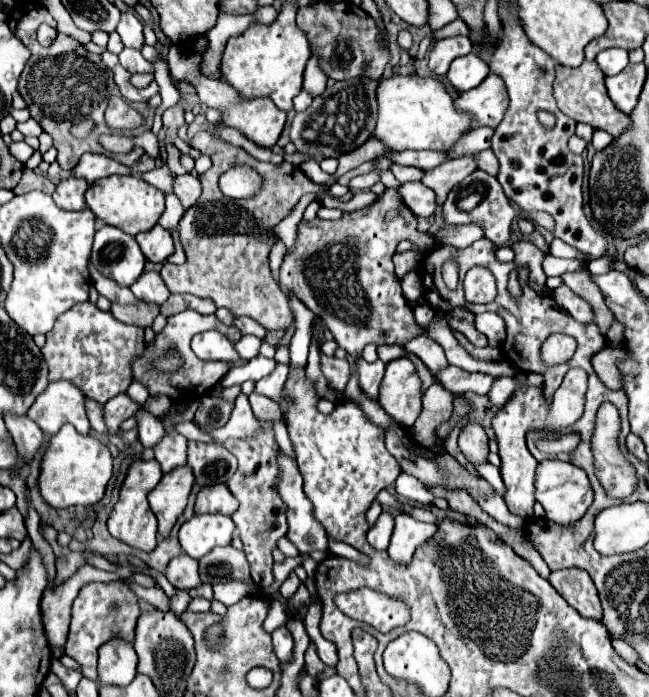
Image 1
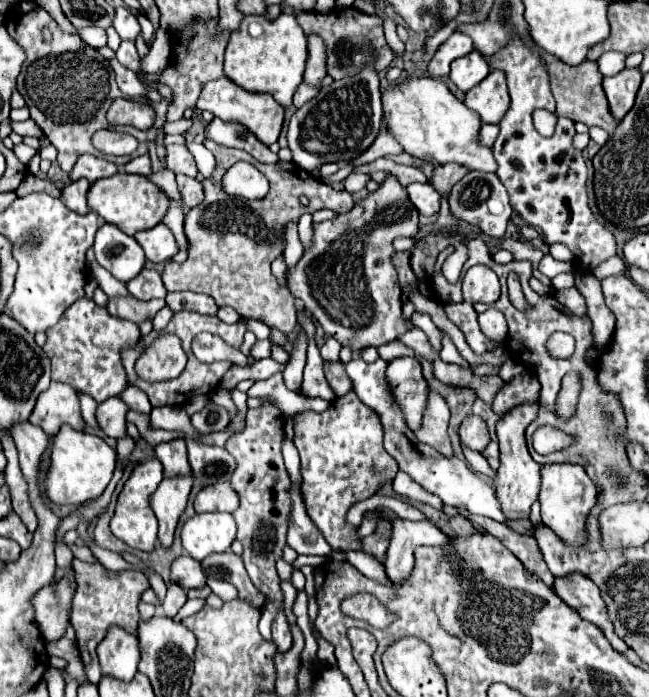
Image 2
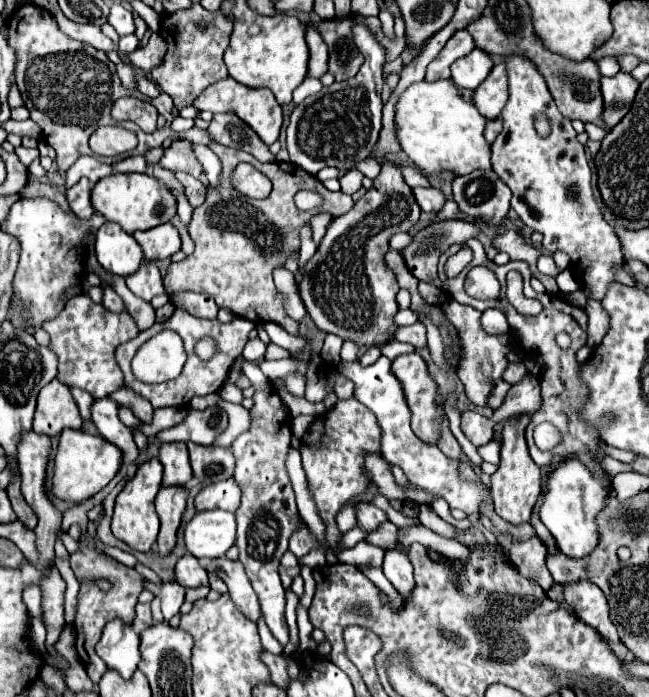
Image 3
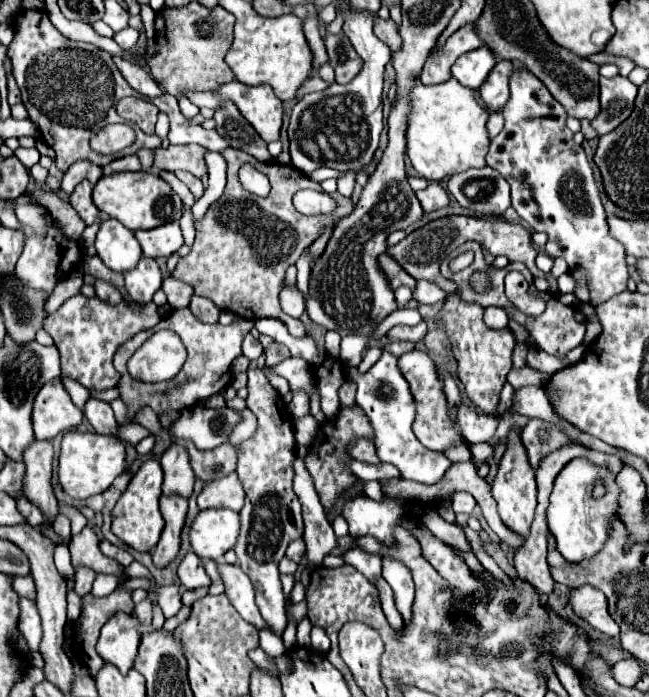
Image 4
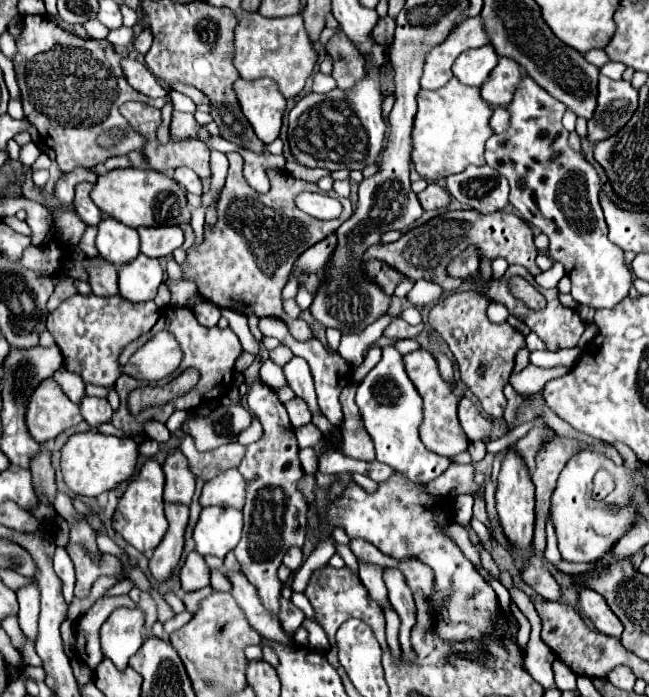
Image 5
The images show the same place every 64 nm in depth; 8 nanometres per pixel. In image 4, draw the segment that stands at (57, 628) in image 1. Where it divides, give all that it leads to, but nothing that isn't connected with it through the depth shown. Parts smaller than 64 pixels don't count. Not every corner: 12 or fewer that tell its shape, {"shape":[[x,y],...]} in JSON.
{"shape":[[12,576],[20,596],[36,596],[32,576]]}

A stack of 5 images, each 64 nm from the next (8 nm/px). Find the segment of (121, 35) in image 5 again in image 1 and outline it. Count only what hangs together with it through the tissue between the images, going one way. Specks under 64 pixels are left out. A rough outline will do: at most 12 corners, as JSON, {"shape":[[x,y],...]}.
{"shape":[[124,46],[118,54],[130,74],[152,72],[140,50]]}

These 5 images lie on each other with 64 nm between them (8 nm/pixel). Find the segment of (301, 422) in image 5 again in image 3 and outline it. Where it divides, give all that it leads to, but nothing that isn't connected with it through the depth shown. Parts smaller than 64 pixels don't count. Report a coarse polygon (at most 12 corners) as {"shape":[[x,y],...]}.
{"shape":[[300,375],[284,378],[286,389],[304,398],[305,378]]}

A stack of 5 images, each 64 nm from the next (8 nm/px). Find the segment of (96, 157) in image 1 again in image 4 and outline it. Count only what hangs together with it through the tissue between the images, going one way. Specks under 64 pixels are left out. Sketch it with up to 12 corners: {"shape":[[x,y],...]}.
{"shape":[[86,160],[72,164],[64,174],[60,190],[74,192],[82,180],[96,184],[102,176],[100,166]]}

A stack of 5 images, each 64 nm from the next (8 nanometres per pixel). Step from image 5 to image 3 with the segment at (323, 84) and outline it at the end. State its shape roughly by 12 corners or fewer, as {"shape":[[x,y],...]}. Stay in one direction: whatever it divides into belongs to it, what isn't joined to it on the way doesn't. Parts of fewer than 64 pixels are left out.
{"shape":[[306,78],[294,90],[294,104],[322,90],[318,78]]}

